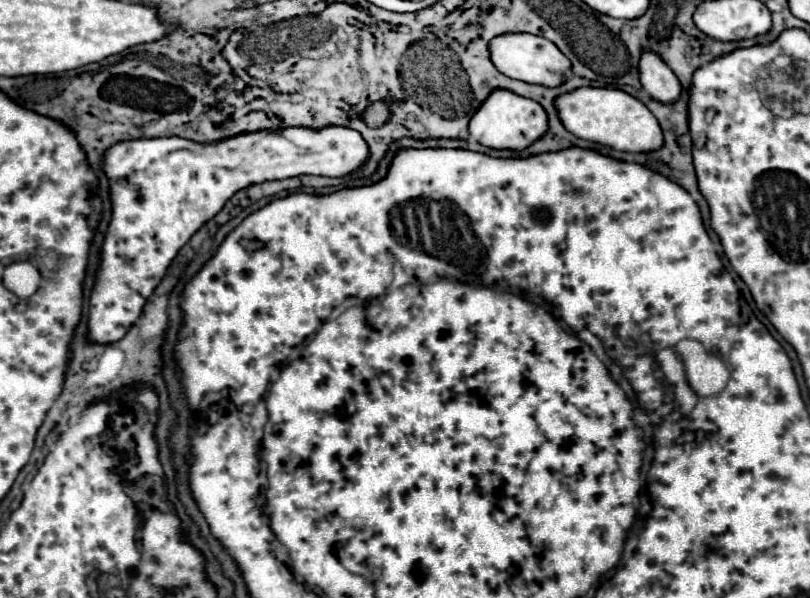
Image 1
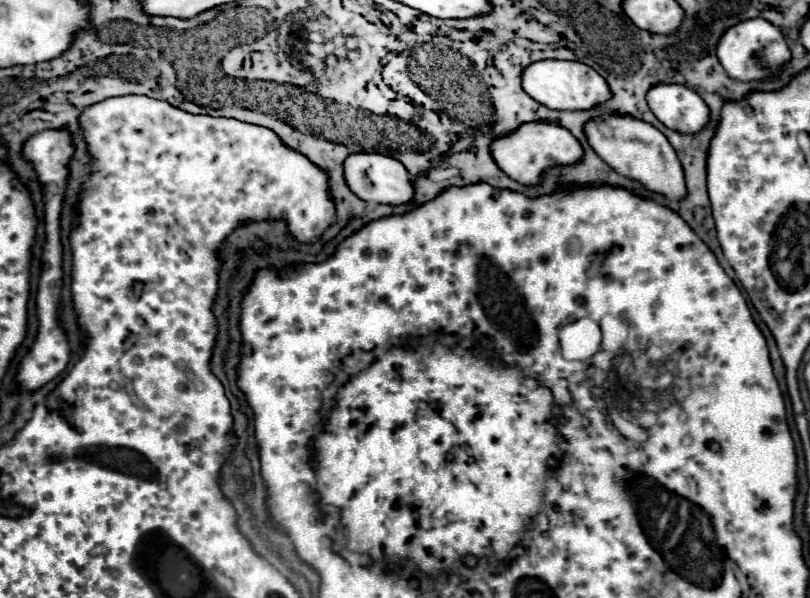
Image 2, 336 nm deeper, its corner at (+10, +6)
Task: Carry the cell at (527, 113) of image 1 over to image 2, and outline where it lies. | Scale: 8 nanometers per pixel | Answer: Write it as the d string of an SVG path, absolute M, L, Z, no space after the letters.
M549 121L521 123L519 127L515 127L515 131L493 139L489 151L493 161L499 165L499 169L523 185L539 183L541 171L551 165L569 165L579 161L579 157L583 157L583 149L579 141L561 125Z

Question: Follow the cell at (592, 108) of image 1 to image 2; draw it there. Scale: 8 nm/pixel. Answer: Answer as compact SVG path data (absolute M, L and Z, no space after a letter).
M607 113L587 121L583 131L593 151L617 173L637 179L645 185L645 189L663 193L669 199L683 197L685 193L683 169L679 165L679 159L675 157L675 149L671 149L671 143L667 141L667 137L663 137L663 133L655 125L635 119L631 115Z

